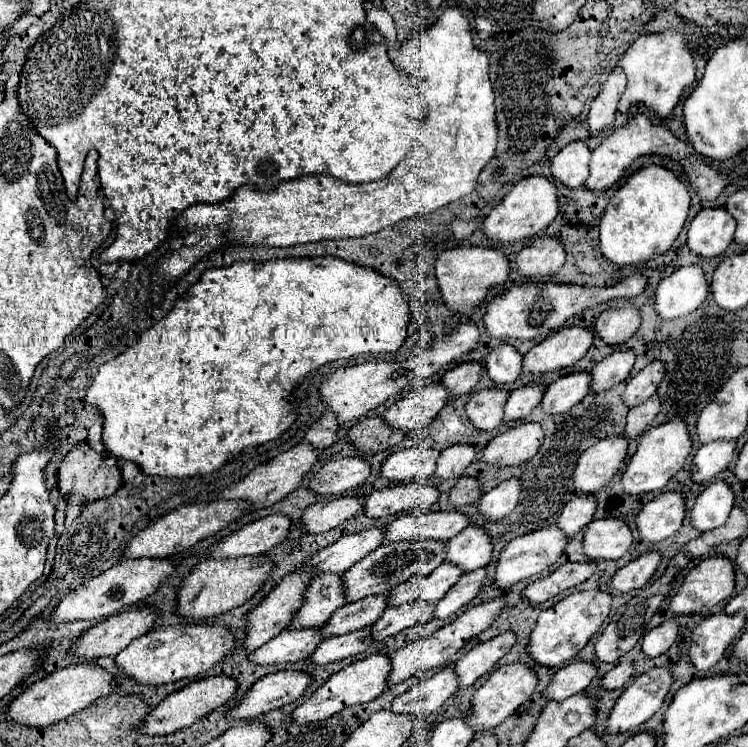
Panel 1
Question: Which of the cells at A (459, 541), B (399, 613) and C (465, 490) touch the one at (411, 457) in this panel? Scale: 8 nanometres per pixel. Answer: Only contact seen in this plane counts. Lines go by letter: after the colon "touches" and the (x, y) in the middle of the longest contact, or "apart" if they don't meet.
A: apart
B: apart
C: apart

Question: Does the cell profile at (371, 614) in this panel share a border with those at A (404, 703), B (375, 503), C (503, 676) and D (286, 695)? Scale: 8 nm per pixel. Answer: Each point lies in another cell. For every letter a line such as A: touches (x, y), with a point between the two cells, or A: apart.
A: apart
B: apart
C: apart
D: apart

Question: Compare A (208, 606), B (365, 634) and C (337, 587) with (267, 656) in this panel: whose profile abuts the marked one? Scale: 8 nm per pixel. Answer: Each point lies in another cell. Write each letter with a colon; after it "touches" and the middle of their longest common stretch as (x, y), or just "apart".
A: apart
B: touches (316, 647)
C: touches (306, 626)

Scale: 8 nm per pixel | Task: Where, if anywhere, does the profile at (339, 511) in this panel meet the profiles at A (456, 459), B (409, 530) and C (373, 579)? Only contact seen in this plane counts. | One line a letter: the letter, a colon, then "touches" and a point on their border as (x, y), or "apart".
A: apart
B: apart
C: apart

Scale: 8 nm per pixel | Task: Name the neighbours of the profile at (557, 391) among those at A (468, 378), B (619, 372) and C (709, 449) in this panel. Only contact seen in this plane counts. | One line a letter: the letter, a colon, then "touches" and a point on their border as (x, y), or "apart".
A: apart
B: touches (590, 381)
C: apart

